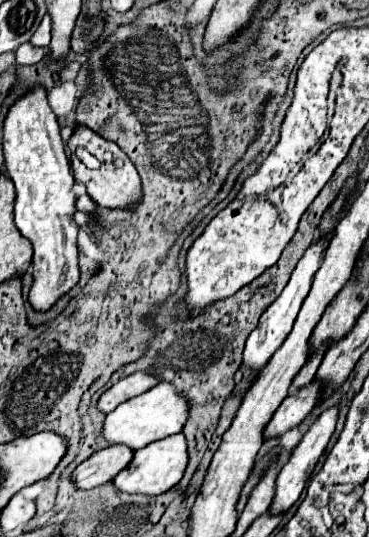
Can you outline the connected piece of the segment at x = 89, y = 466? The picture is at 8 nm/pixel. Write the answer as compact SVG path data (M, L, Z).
M108 446L78 464L70 476L70 482L78 490L92 490L110 482L122 468L130 464L130 460L132 450L128 446Z

